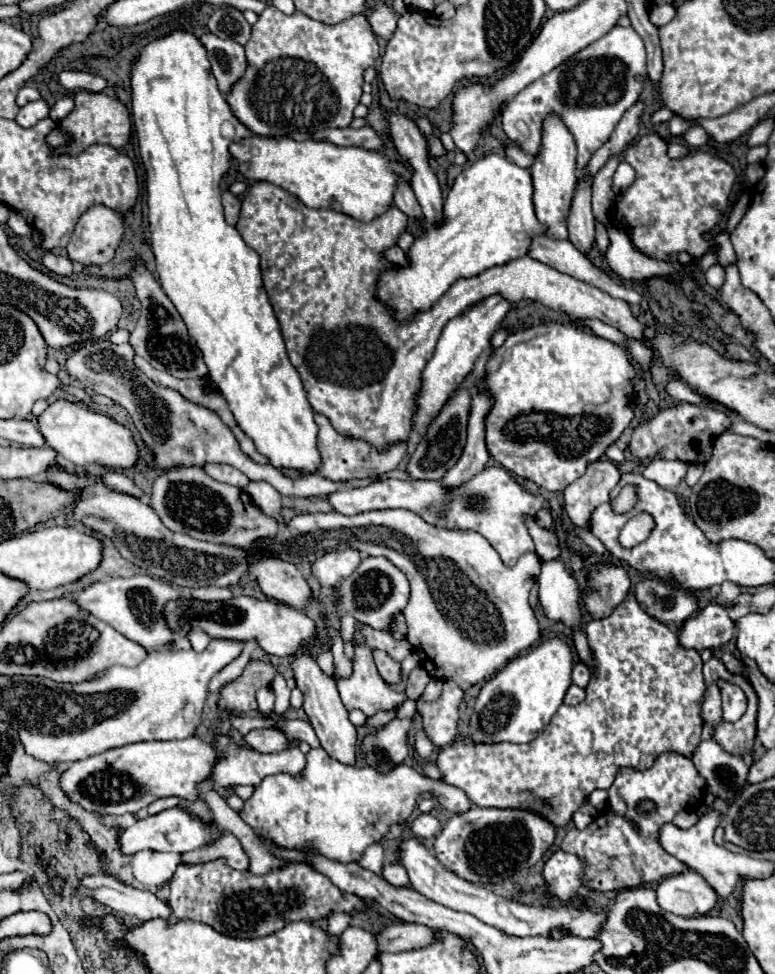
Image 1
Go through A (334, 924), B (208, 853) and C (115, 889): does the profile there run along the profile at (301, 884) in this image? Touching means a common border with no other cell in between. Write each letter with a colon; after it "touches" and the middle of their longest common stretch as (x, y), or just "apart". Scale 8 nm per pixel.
A: touches (340, 911)
B: touches (215, 859)
C: touches (170, 909)

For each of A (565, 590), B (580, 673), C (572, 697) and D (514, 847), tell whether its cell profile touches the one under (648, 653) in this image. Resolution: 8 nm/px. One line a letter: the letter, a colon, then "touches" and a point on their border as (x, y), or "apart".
A: touches (587, 643)
B: touches (589, 674)
C: touches (576, 704)
D: touches (518, 808)

